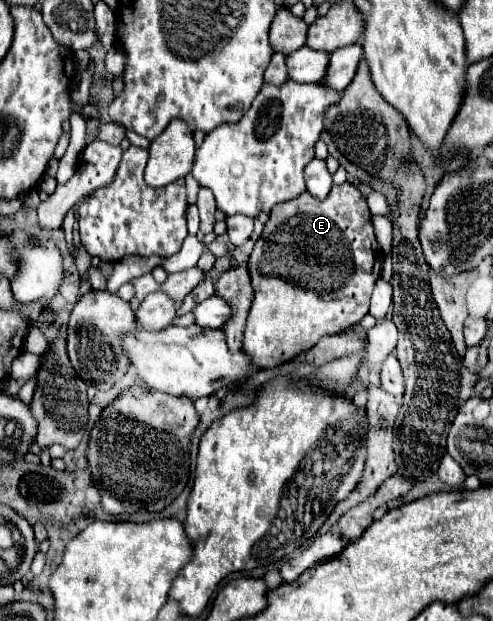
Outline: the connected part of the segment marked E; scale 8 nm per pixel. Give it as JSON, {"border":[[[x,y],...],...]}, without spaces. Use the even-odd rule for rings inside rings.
{"border":[[[351,183],[333,185],[331,193],[323,201],[303,193],[297,199],[273,207],[249,259],[255,299],[247,317],[243,351],[251,357],[253,365],[259,369],[277,367],[311,349],[321,337],[339,335],[359,323],[369,311],[371,291],[379,279],[379,263],[383,263],[383,255],[375,247],[379,247],[379,243],[373,233],[367,201]],[[321,251],[333,251],[335,255],[329,261],[321,261]]]}

